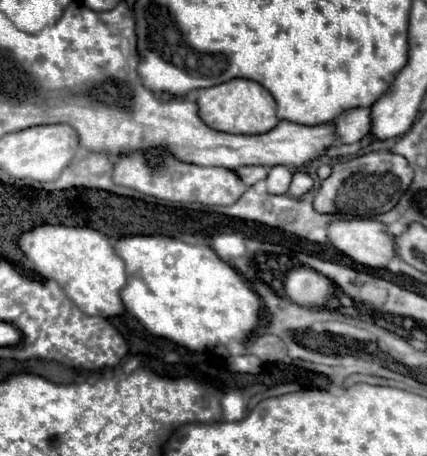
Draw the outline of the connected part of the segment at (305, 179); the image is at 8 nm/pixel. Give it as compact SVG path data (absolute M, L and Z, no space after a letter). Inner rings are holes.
M294 172L294 178L292 178L292 184L290 184L290 194L300 198L304 196L306 192L310 192L310 188L314 186L314 178L308 174L308 172Z

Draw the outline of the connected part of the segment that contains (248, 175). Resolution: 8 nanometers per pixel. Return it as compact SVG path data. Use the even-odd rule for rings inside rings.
M242 166L242 168L236 170L236 174L238 174L248 186L252 186L252 184L256 184L258 180L264 180L264 178L268 176L268 168L266 168L266 166Z

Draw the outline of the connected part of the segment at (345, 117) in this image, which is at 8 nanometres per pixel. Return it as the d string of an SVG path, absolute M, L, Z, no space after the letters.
M352 108L338 116L332 124L336 126L338 132L338 142L340 144L352 144L364 138L370 130L370 118L368 118L370 108Z

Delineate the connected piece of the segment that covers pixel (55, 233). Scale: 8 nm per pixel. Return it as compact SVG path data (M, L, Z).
M40 224L20 234L18 246L26 256L26 264L40 276L56 280L84 314L110 318L124 312L120 290L126 284L126 272L124 262L114 252L116 242L118 238L112 238L94 228Z

